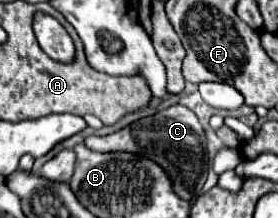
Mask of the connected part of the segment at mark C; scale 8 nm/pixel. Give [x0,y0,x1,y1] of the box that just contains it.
[84,105,208,201]

